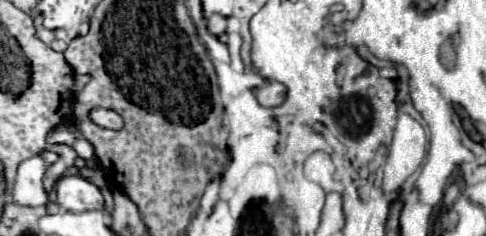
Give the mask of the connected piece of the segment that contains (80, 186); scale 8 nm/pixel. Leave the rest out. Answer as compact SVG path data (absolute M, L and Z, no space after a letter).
M63 176L57 182L57 204L71 212L103 210L103 194L81 176Z

